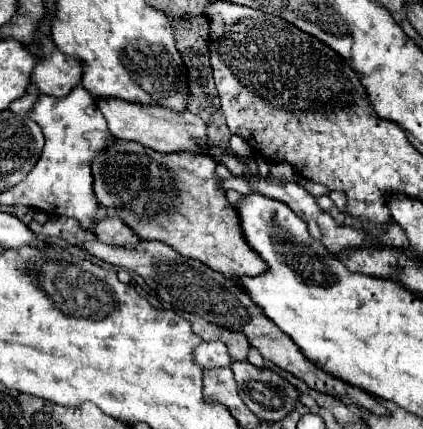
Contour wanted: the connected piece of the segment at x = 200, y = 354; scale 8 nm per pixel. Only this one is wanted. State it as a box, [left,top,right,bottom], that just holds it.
[193,342,231,370]

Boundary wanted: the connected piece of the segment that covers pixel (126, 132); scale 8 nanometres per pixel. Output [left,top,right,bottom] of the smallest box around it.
[95,98,207,154]

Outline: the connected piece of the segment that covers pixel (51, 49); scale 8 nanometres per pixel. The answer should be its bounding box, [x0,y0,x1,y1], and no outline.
[31,36,81,98]

